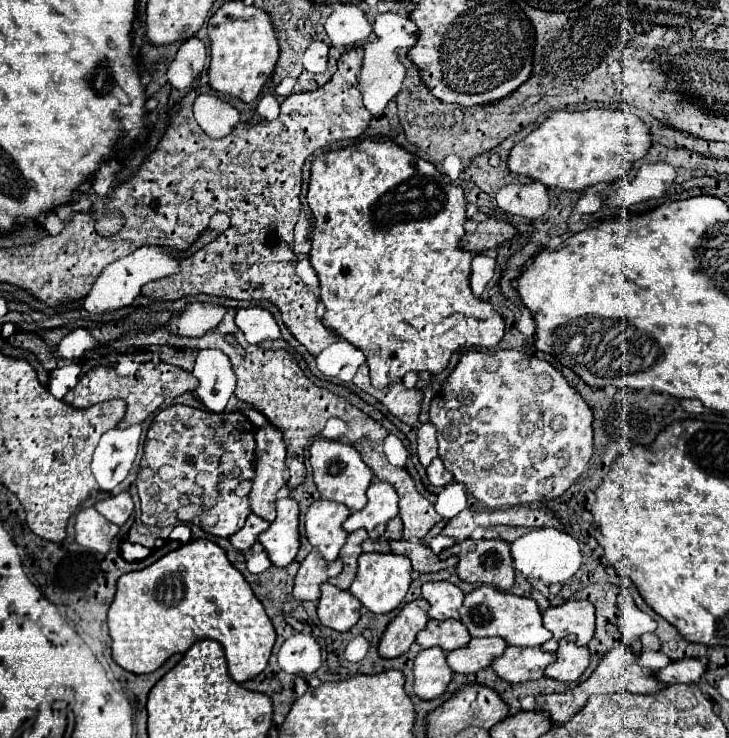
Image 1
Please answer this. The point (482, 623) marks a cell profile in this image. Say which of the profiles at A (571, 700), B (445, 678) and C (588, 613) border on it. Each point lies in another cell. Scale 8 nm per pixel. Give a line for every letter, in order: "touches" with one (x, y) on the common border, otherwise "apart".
A: apart
B: apart
C: touches (546, 628)

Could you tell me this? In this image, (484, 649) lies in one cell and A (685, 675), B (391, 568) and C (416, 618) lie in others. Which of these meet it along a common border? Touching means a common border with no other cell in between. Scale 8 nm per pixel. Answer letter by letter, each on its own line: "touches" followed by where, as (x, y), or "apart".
A: apart
B: apart
C: apart

